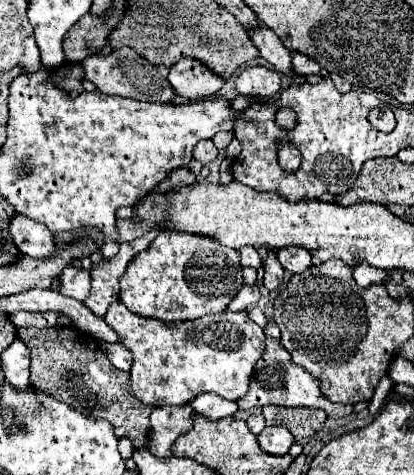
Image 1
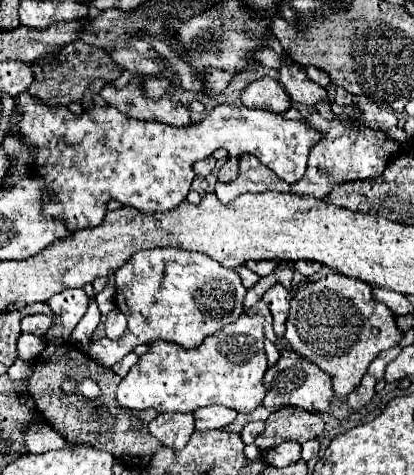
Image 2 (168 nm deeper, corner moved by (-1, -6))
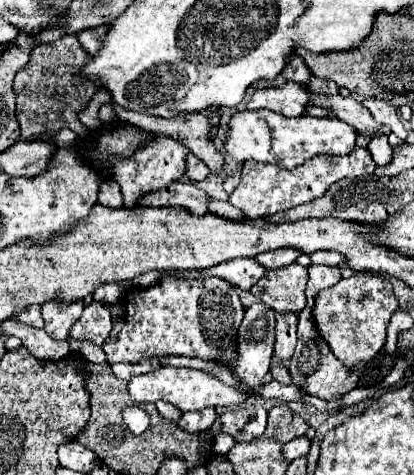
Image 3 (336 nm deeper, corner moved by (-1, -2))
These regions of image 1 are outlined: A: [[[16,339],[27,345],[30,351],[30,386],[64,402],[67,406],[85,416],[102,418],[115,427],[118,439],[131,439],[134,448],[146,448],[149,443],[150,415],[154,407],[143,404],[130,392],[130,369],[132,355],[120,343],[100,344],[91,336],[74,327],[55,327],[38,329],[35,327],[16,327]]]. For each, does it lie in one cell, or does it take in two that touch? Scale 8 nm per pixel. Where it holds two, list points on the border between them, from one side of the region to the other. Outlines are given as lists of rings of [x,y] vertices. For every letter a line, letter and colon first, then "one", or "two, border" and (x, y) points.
A: two, border (101, 344), (100, 346), (109, 361), (115, 367), (129, 373)

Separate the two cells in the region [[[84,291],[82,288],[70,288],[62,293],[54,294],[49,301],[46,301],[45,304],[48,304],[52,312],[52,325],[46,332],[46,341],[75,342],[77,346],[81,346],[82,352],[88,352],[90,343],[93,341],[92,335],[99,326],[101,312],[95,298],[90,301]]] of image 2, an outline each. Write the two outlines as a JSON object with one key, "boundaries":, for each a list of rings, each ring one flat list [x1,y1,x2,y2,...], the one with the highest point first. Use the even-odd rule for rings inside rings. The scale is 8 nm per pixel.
{"boundaries":[[[70,288,46,301,52,312,52,325,46,332,46,341,70,341,74,328,89,308,90,300,84,291,82,288]],[[93,298,89,301,87,313,84,315,82,320,78,322,78,325,76,325,76,328,74,328,70,337,71,342,75,342,77,346,81,346,82,352,88,352,90,343,93,341,92,335,99,326,100,315,100,309,98,308,98,305,96,305,95,298]]]}

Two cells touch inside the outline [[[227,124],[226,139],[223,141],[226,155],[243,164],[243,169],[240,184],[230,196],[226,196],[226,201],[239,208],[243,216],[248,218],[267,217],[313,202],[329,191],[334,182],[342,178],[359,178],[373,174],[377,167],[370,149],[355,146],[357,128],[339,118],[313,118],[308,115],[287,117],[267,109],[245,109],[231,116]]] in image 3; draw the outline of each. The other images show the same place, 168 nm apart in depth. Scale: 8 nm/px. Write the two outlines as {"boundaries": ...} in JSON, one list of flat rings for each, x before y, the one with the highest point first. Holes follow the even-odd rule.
{"boundaries":[[[245,109,231,116,227,124,226,139,223,141,226,155,241,164,246,160,255,160,292,170,317,154,346,155,356,147,357,128,331,116,287,117,267,109]],[[355,147,346,155,317,154,292,170,286,170,274,164,265,164,255,160,243,162,242,180,238,187,226,196,226,201,239,208,248,218,267,217,277,212,295,208,321,198,334,182,342,178,359,178,373,174,377,167,370,149]]]}

